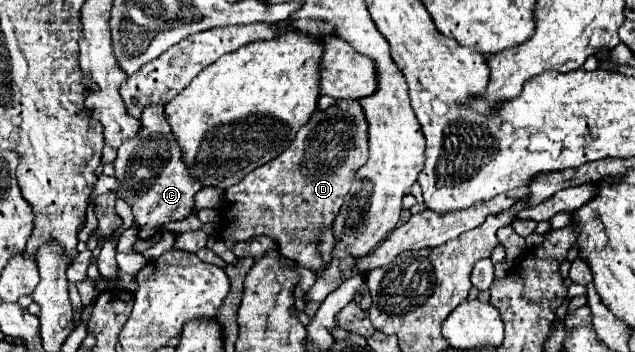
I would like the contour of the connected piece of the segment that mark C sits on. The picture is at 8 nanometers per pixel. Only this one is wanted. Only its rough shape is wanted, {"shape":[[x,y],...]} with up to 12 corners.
{"shape":[[164,108],[142,112],[118,148],[120,198],[140,238],[192,212],[188,176]]}

